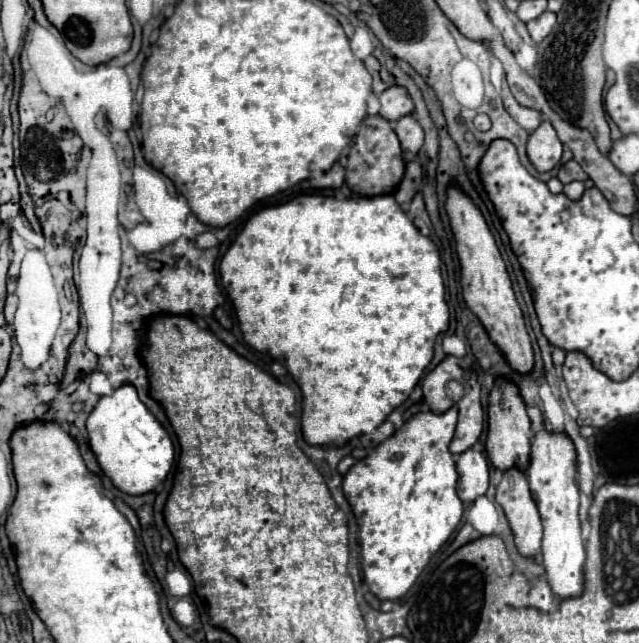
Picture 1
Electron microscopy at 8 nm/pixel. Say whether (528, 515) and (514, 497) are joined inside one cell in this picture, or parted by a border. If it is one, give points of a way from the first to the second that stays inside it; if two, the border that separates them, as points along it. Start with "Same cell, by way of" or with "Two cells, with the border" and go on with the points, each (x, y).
Same cell, by way of (525, 499)

